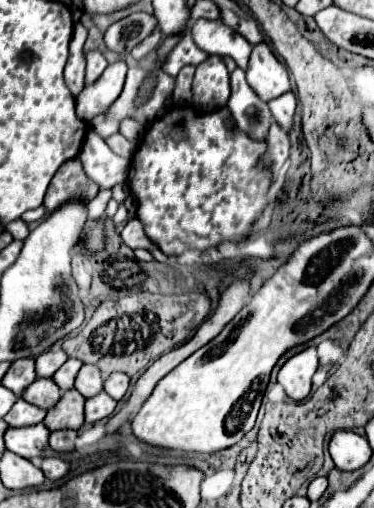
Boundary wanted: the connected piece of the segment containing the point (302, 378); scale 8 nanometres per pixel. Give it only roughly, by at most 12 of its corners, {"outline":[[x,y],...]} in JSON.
{"outline":[[307,347],[283,363],[277,381],[291,399],[311,391],[319,365]]}

